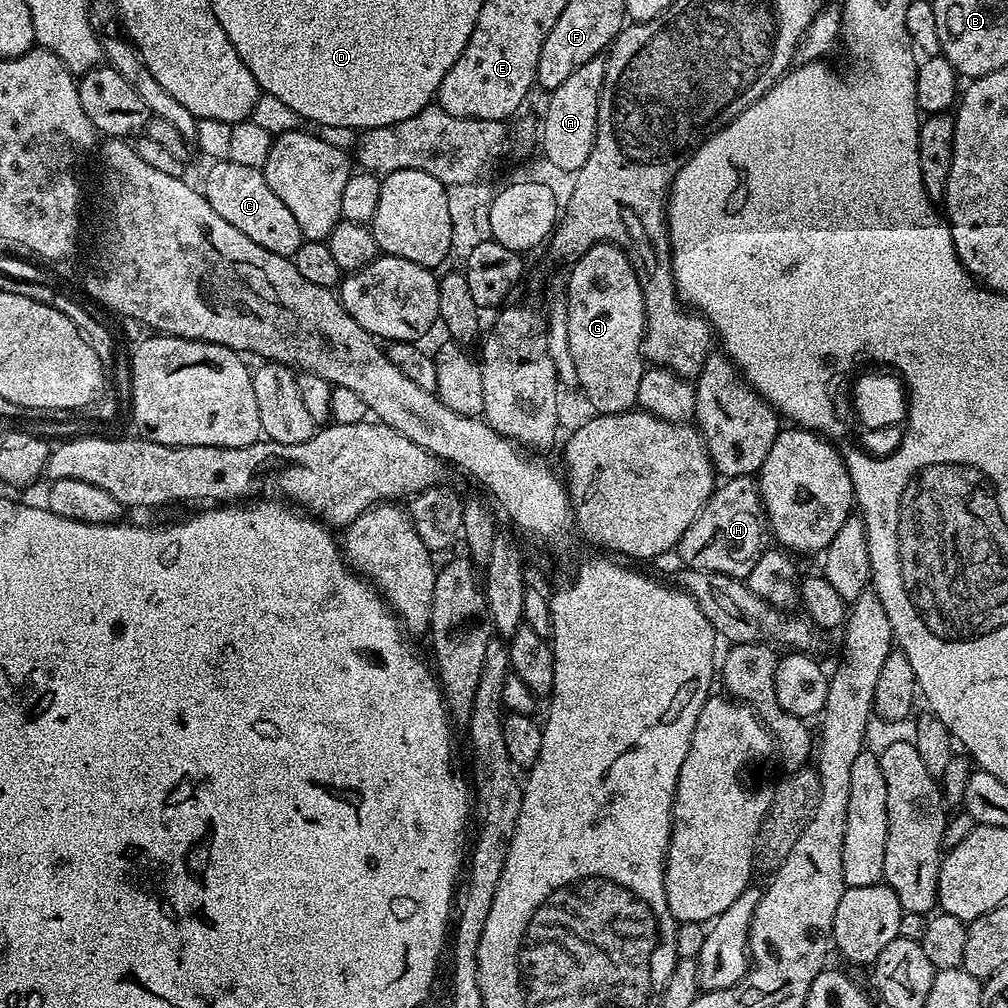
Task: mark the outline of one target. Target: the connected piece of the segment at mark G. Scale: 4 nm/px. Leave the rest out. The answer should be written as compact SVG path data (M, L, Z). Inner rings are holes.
M605 242L596 244L581 256L577 256L571 268L572 273L566 276L569 338L570 352L577 368L579 391L592 403L596 414L633 411L637 407L638 382L642 382L642 374L646 367L644 328L648 324L648 316L644 313L642 286L638 282L634 266L628 261L625 249Z

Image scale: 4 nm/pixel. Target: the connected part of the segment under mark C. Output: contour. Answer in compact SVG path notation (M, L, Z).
M230 159L218 160L204 176L202 191L206 202L214 206L214 214L226 218L234 230L242 230L250 242L258 242L262 250L270 250L279 256L289 258L296 255L298 246L305 242L302 230L298 230L298 222L294 222L294 214L286 210L282 198L270 190L263 171L250 166L239 165Z

